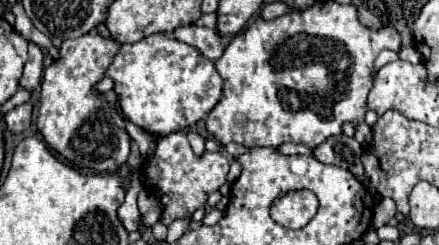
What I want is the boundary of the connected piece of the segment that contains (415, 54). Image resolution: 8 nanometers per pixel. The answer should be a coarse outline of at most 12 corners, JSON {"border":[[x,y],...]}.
{"border":[[414,45],[402,47],[398,57],[413,64],[422,61]]}

